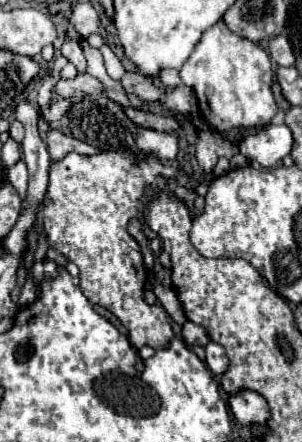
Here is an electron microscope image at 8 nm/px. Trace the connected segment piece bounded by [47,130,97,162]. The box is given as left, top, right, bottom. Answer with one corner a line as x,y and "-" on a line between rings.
51,130
47,134
47,150
49,150
53,162
63,160
63,156
67,156
69,152
77,152
77,154
85,154
85,156
97,154
97,150
93,146
89,146
81,140
75,140
73,136
65,136
59,130

